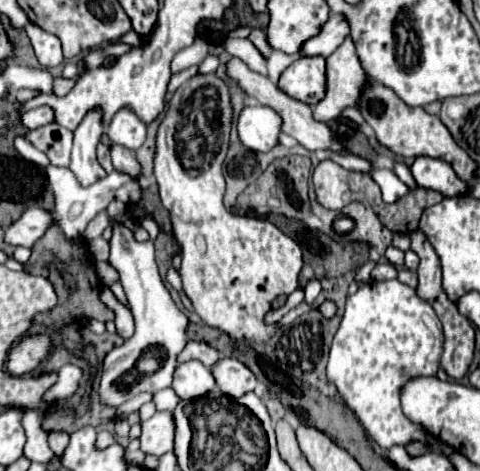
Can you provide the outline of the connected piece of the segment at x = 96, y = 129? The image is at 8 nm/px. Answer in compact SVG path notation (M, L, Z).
M93 107L93 111L87 111L85 119L79 123L75 131L69 169L75 173L81 185L93 185L107 175L95 157L95 147L103 135L103 129L105 123L101 115L101 107Z

